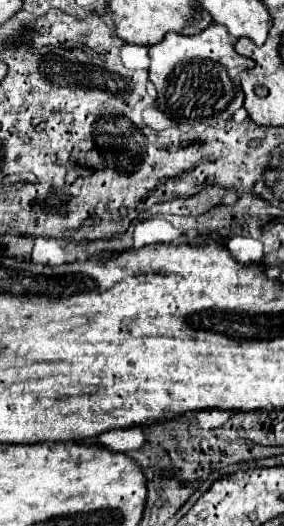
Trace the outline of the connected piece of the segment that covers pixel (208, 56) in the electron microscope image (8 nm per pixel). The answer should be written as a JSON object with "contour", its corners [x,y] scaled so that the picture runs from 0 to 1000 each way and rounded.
{"contour":[[[739,48],[669,70],[592,63],[556,86],[535,86],[521,139],[556,173],[563,211],[641,238],[761,238],[817,226],[859,196],[831,143],[894,127],[894,116],[831,101],[824,82],[789,48]]]}

